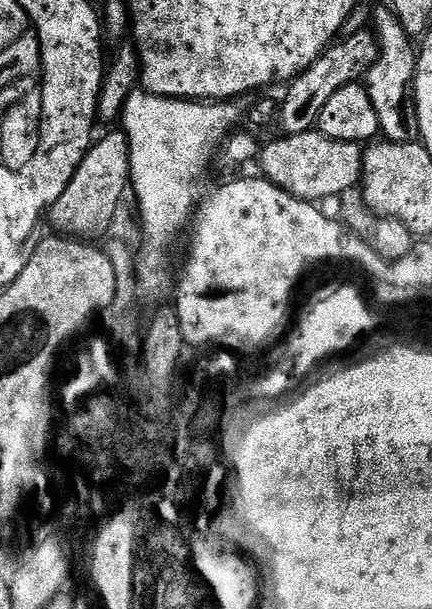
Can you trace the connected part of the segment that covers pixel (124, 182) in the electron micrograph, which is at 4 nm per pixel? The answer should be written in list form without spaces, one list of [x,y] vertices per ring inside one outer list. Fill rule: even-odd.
[[[116,129],[116,132],[93,142],[71,183],[48,211],[48,221],[55,228],[53,230],[61,236],[99,240],[98,237],[106,234],[116,219],[122,197],[130,185],[130,171],[130,143],[125,132]]]

